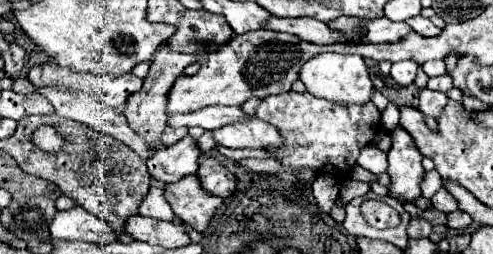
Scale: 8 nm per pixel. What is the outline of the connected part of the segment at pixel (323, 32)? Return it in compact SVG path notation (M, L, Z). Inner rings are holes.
M269 16L265 22L267 30L273 32L289 32L299 36L301 40L315 42L315 44L335 44L335 42L347 42L339 36L339 32L329 30L323 22L313 20L313 18L277 18Z

